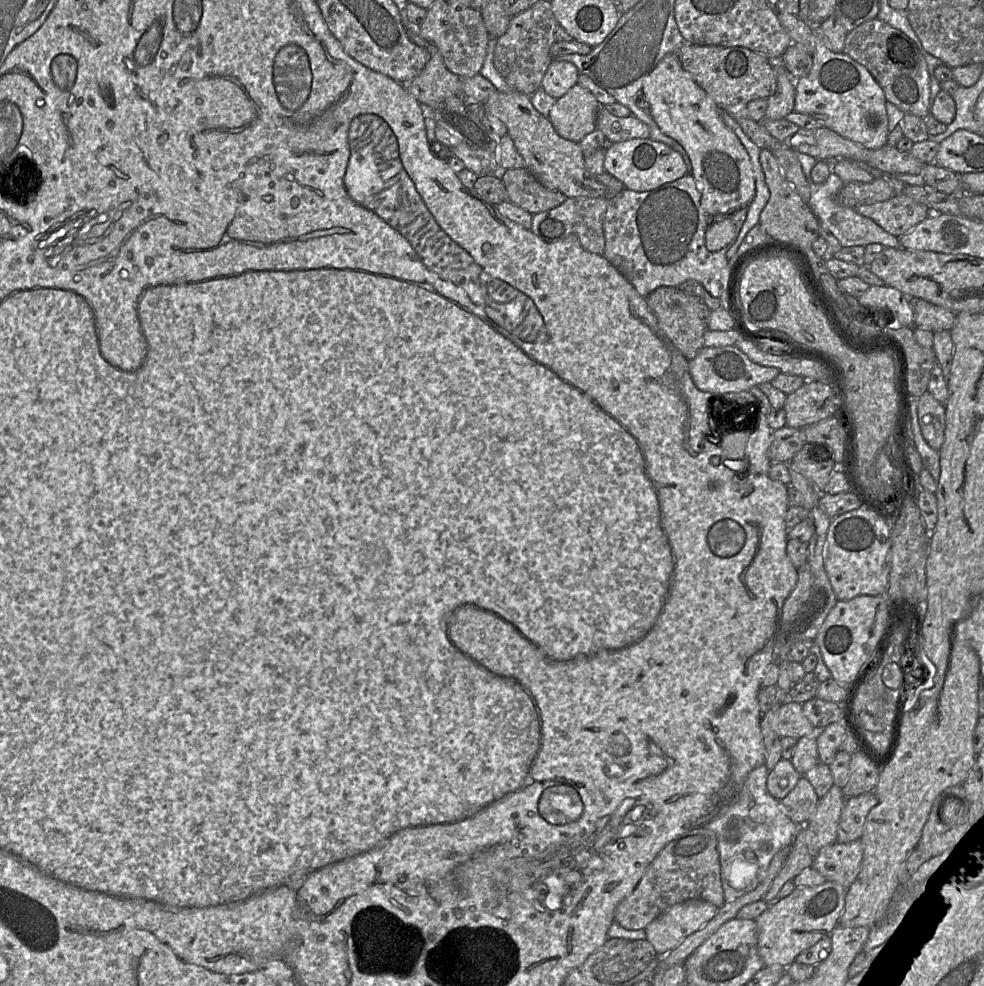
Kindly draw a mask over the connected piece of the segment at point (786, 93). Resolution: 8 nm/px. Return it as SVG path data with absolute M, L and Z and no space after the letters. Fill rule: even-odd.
M781 57L768 59L777 75L777 90L767 98L765 120L783 119L794 111L796 78L785 67Z

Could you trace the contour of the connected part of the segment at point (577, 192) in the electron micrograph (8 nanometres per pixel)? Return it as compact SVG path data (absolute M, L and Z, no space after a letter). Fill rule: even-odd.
M494 91L484 102L486 109L499 118L507 127L518 153L523 157L526 169L547 189L559 191L566 197L611 198L610 190L597 182L585 169L581 146L562 138L548 118L538 112L531 103L530 96L518 92Z

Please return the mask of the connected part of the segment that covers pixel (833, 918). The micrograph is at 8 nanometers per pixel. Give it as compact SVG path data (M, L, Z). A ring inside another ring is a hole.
M825 881L818 886L796 886L792 893L780 900L774 900L755 920L757 924L758 952L765 966L779 964L785 968L795 962L798 954L817 943L824 935L830 935L838 924L845 905L846 888Z

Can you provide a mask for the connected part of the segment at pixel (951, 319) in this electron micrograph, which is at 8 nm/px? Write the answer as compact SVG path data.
M910 297L909 301L914 310L913 328L934 333L953 328L956 321L954 312L917 297Z

